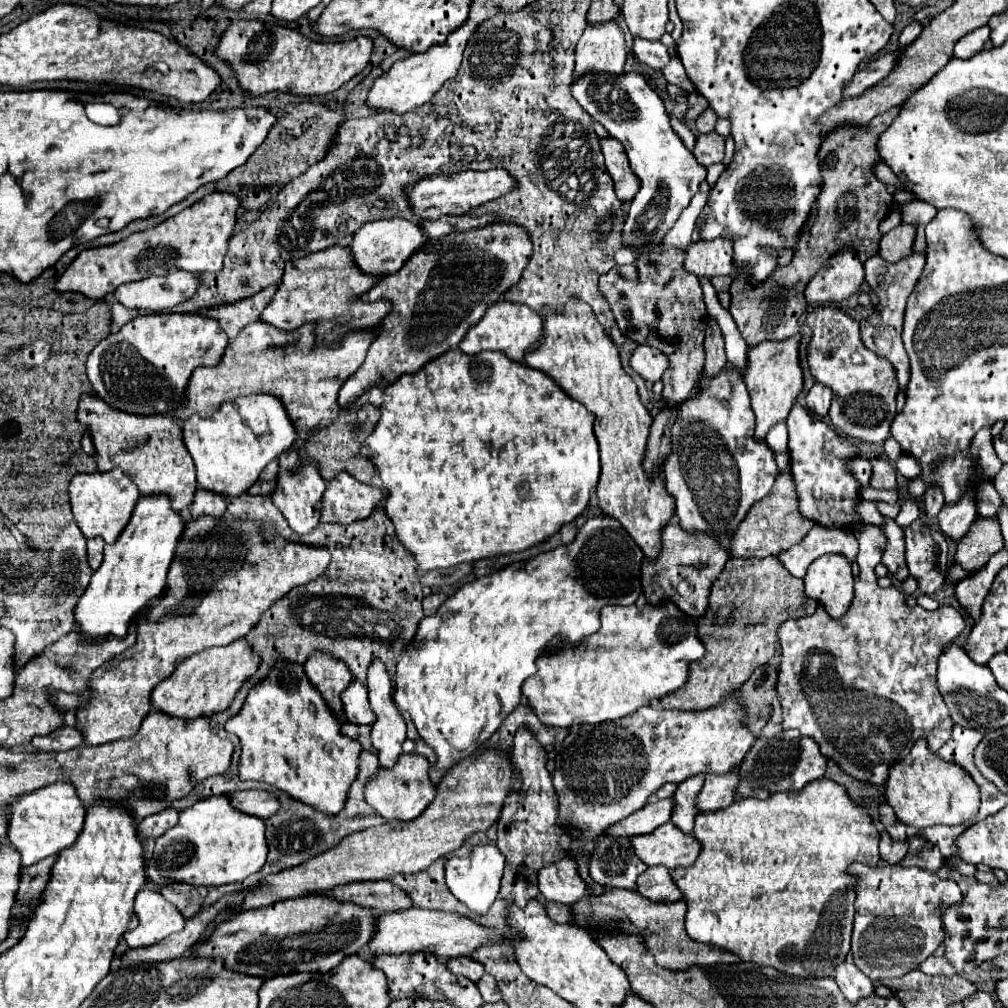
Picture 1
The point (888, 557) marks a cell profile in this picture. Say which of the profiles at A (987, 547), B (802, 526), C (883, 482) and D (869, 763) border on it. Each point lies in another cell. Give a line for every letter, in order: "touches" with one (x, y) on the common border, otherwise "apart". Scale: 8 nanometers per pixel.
A: apart
B: apart
C: apart
D: touches (882, 543)

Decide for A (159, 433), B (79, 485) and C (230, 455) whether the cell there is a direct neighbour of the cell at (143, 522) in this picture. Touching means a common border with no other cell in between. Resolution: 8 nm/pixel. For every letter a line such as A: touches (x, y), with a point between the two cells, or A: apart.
A: touches (169, 499)
B: touches (127, 523)
C: apart

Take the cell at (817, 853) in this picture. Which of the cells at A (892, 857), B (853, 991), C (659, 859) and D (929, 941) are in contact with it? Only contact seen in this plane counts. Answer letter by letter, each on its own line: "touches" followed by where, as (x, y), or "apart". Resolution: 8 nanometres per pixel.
A: touches (878, 849)
B: touches (836, 967)
C: touches (695, 858)
D: touches (855, 893)

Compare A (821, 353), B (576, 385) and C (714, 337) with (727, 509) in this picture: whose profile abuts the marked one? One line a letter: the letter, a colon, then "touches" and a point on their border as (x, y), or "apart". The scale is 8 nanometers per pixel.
A: apart
B: touches (668, 493)
C: touches (715, 374)

